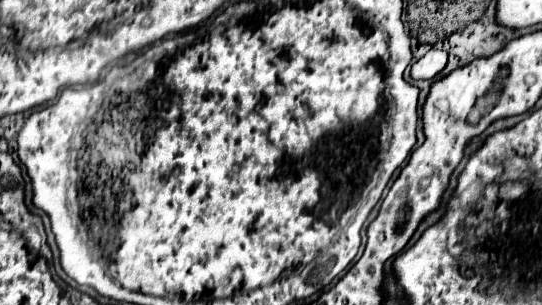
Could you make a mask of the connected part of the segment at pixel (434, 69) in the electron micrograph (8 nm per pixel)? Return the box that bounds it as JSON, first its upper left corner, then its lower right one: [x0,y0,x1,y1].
[411,48,447,80]

